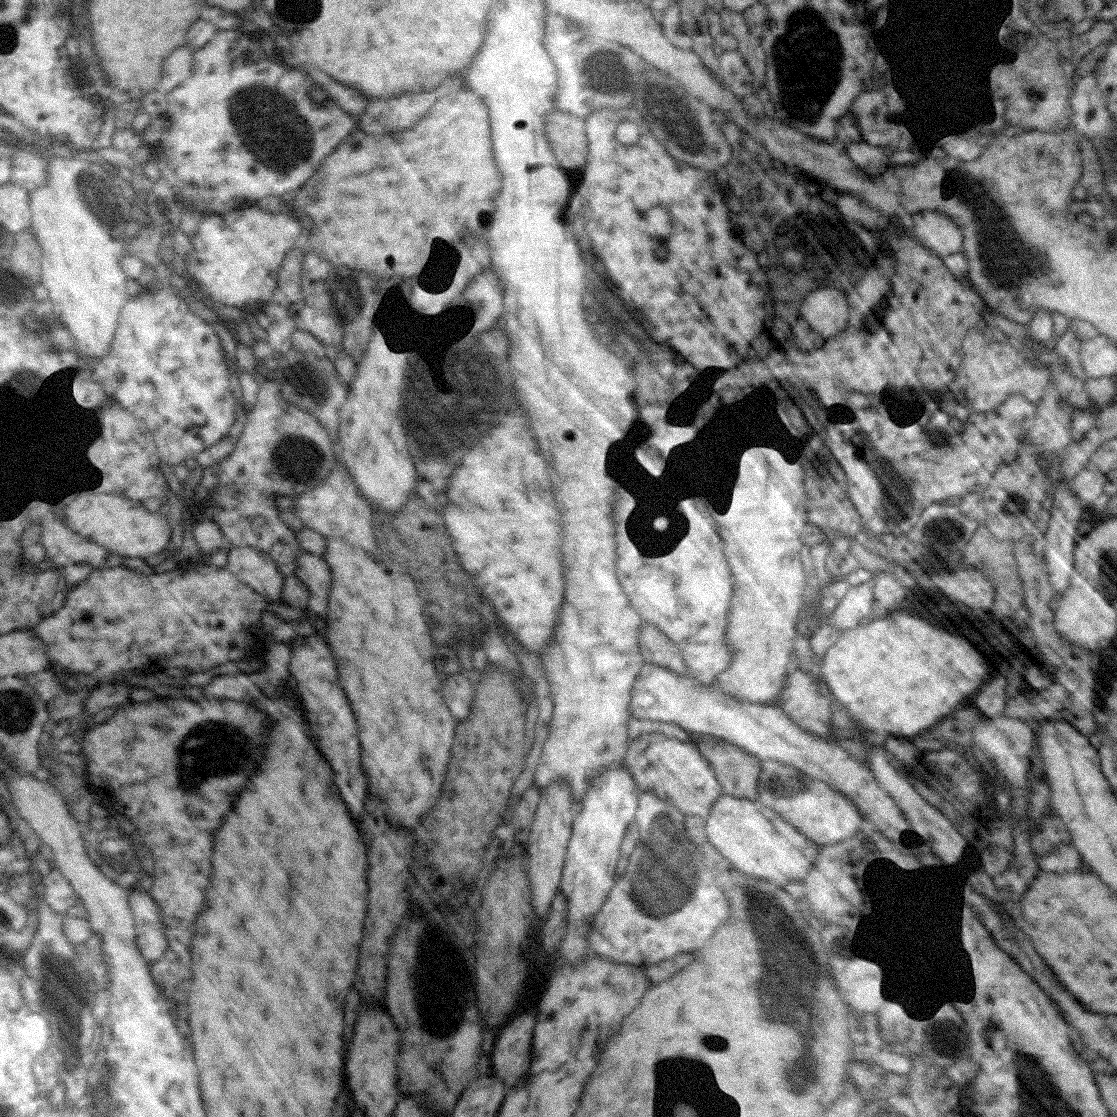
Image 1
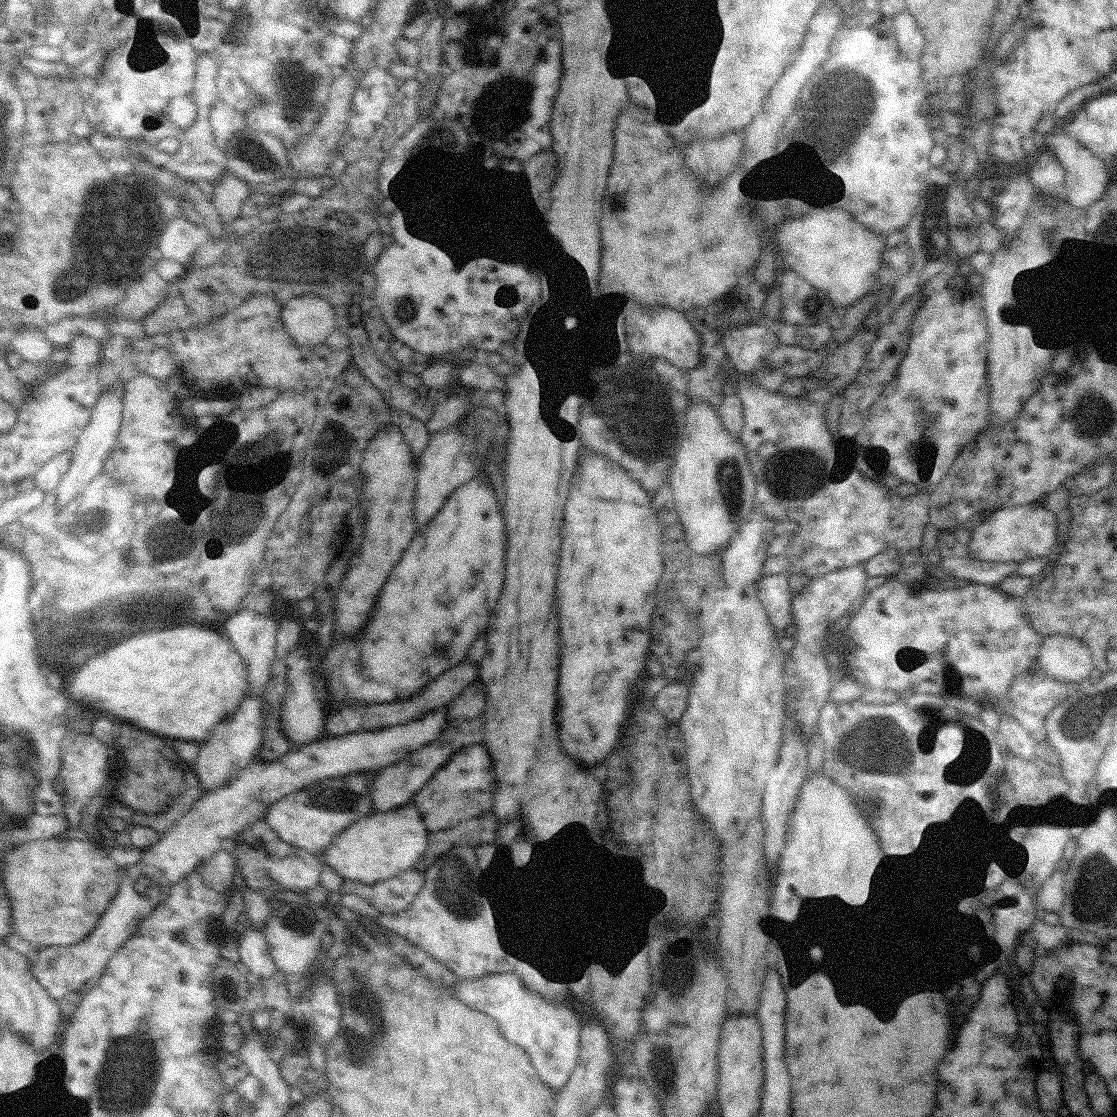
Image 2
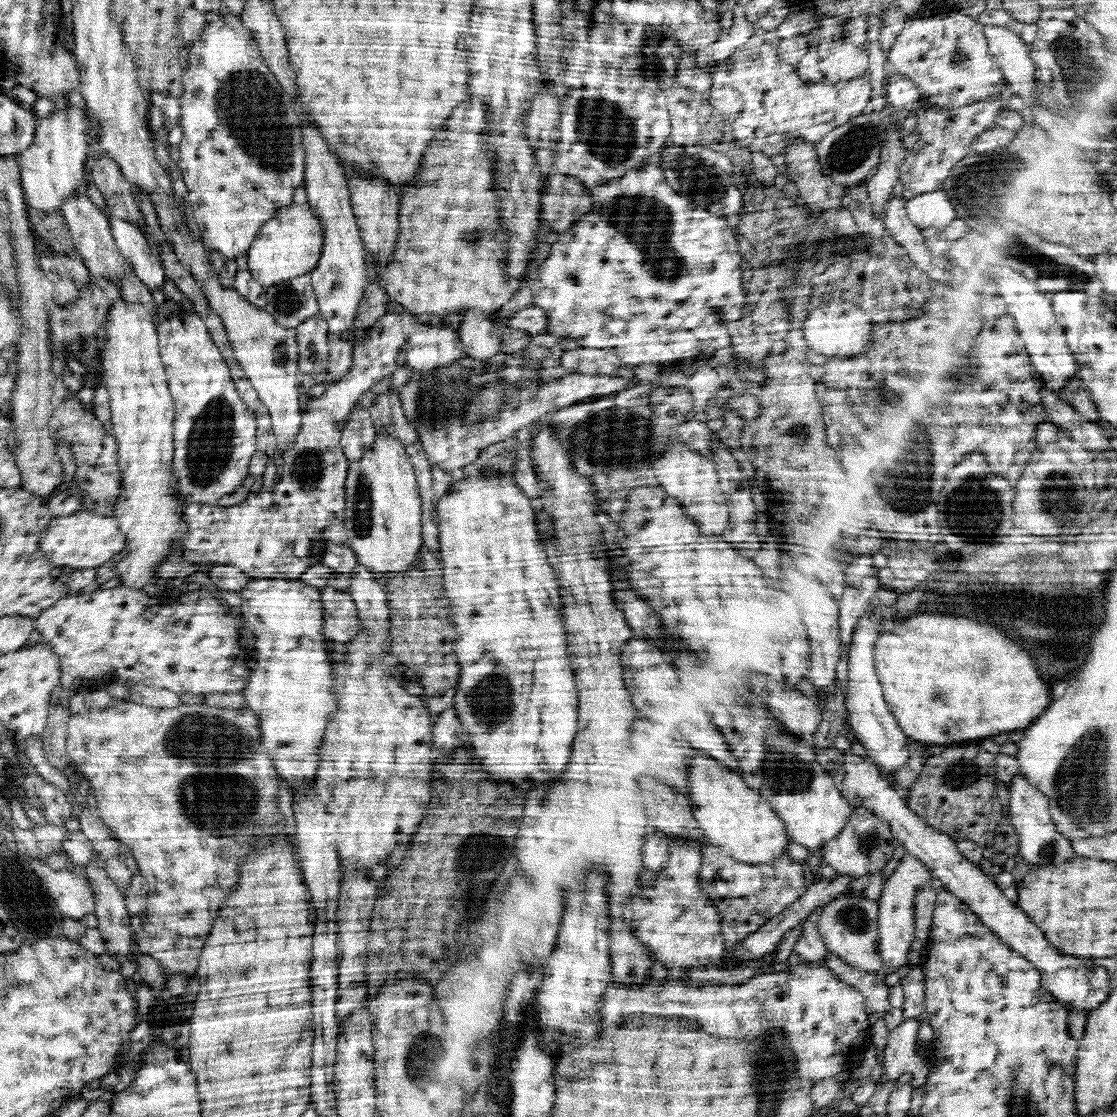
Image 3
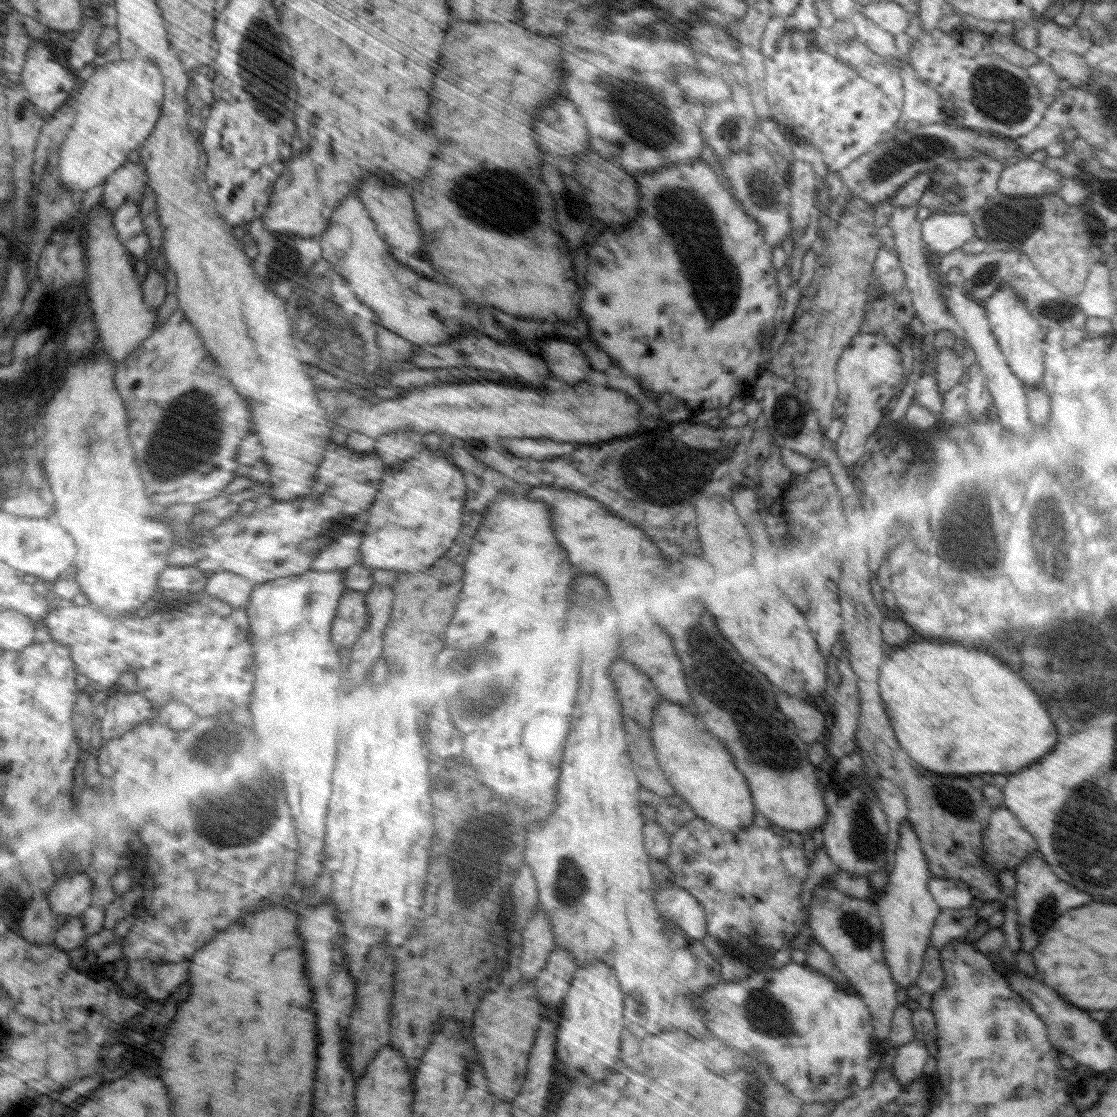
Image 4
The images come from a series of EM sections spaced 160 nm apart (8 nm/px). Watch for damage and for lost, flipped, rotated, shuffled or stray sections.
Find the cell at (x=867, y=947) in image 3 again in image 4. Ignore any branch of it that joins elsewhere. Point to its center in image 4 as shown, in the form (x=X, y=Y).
(x=848, y=929)

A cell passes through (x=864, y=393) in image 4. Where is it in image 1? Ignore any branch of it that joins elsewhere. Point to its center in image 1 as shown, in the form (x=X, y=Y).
(x=826, y=311)

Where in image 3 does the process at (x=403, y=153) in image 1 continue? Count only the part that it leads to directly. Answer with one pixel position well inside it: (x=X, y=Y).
(x=443, y=260)

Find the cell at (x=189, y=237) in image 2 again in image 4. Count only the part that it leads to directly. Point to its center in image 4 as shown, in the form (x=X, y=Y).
(x=948, y=233)

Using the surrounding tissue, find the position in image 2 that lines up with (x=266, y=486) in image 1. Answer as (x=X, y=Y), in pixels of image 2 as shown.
(x=830, y=501)

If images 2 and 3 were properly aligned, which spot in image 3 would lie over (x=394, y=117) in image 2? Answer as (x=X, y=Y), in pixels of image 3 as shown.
(x=719, y=125)

